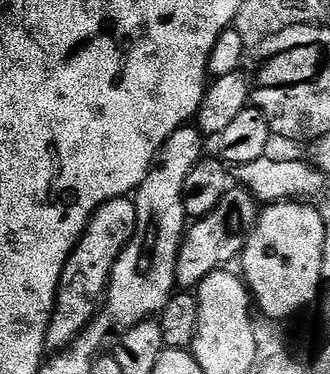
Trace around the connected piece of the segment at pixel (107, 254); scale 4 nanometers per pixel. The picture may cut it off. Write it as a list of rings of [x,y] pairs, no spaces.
[[[131,197],[115,198],[104,202],[89,217],[88,227],[71,256],[62,268],[62,276],[56,293],[56,303],[52,309],[52,319],[46,332],[46,347],[49,351],[63,350],[88,327],[96,311],[100,309],[114,264],[131,240],[136,227],[136,203]]]

